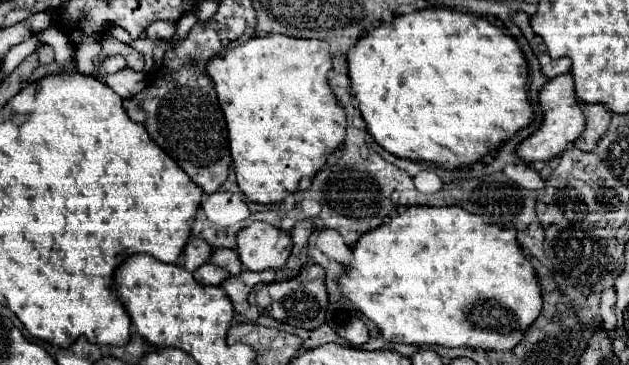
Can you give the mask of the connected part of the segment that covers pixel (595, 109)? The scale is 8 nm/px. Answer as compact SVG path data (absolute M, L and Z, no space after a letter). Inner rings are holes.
M579 103L579 107L585 113L587 127L585 127L585 133L581 135L581 139L575 141L575 147L581 149L581 151L593 151L609 129L611 113L603 105L583 105L583 103Z

